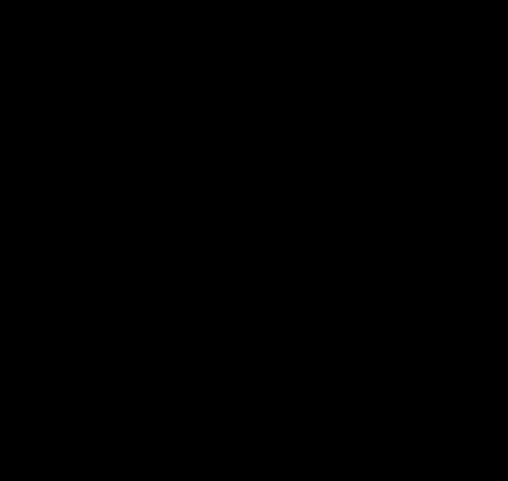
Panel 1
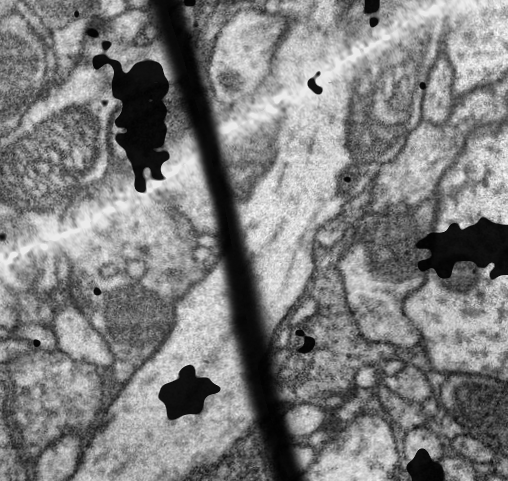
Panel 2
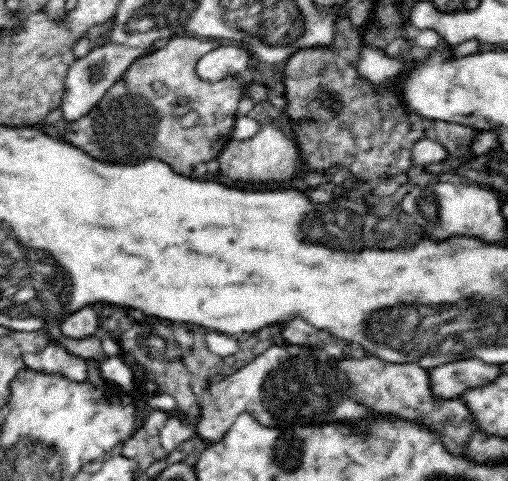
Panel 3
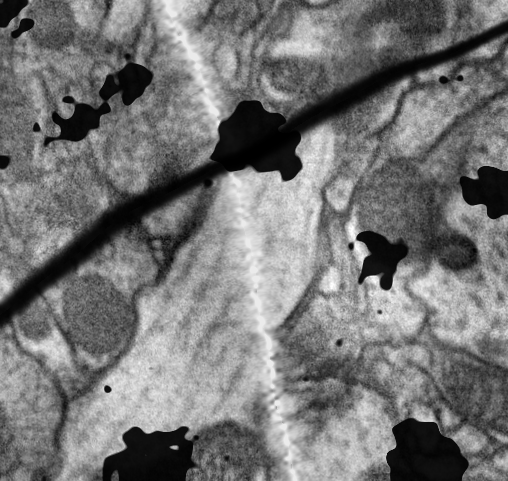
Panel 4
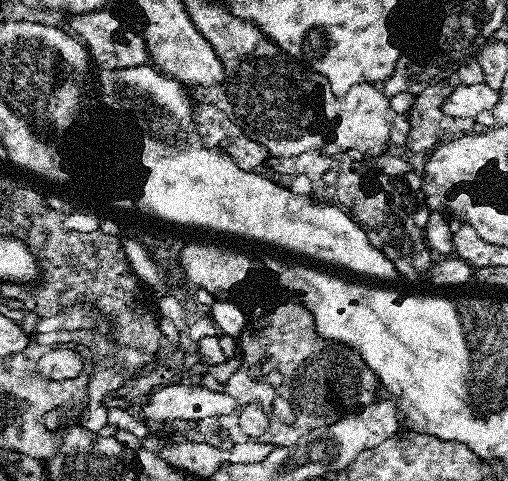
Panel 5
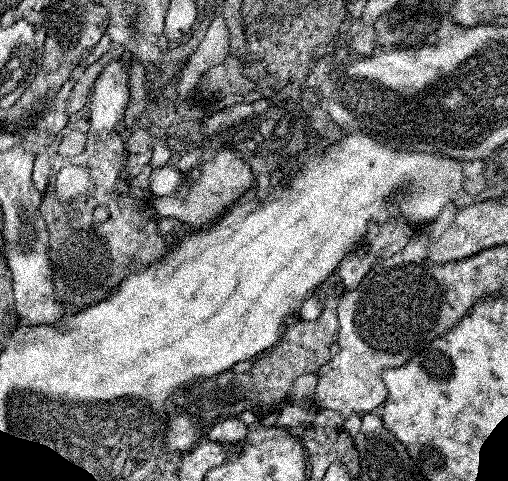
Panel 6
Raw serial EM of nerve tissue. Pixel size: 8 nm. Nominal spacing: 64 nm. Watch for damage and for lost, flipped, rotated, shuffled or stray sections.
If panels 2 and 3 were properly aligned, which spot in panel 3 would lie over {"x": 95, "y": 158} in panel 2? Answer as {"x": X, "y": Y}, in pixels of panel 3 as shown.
{"x": 278, "y": 52}

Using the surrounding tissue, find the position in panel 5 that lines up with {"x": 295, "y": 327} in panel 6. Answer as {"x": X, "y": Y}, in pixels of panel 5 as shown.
{"x": 321, "y": 195}

